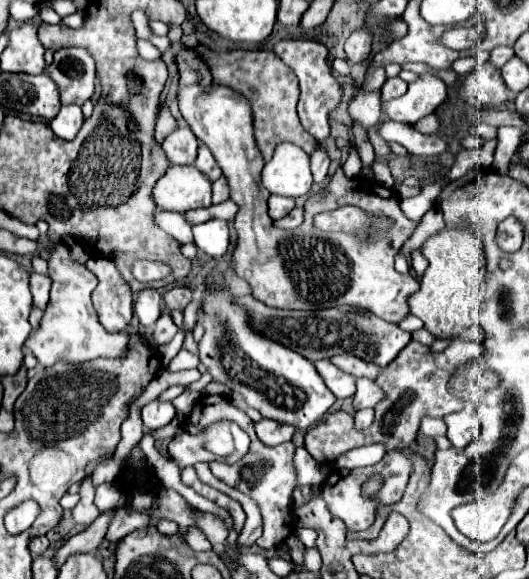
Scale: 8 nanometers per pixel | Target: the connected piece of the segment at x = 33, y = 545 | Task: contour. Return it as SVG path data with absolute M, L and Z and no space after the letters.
M36 536L36 538L32 538L30 544L28 544L28 548L30 548L30 552L32 552L34 556L44 554L44 552L48 550L48 546L50 546L50 542L48 542L46 536Z

